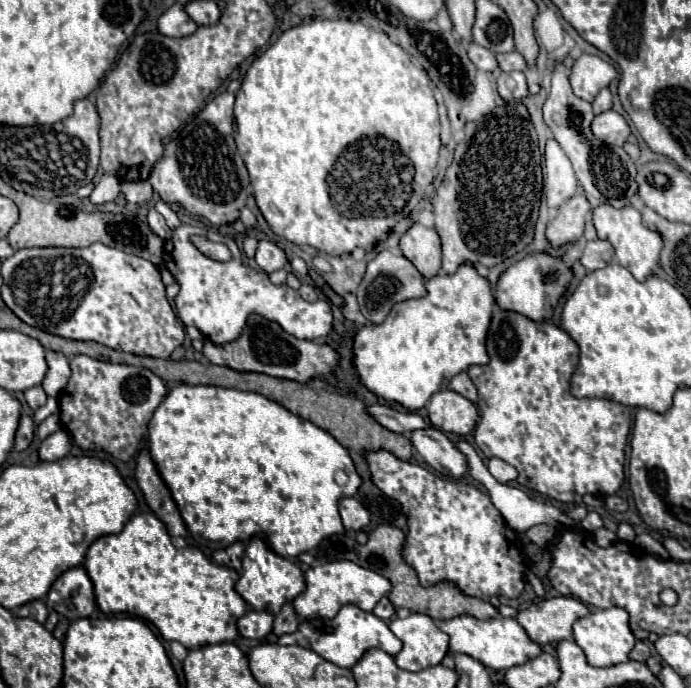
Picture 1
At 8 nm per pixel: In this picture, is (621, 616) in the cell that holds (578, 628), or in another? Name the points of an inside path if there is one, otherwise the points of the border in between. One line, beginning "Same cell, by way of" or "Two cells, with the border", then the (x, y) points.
Same cell, by way of (583, 634), (615, 634), (619, 627)

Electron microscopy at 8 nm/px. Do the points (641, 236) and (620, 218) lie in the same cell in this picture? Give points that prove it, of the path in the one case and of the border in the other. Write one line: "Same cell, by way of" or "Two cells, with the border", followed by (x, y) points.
Same cell, by way of (626, 234)

